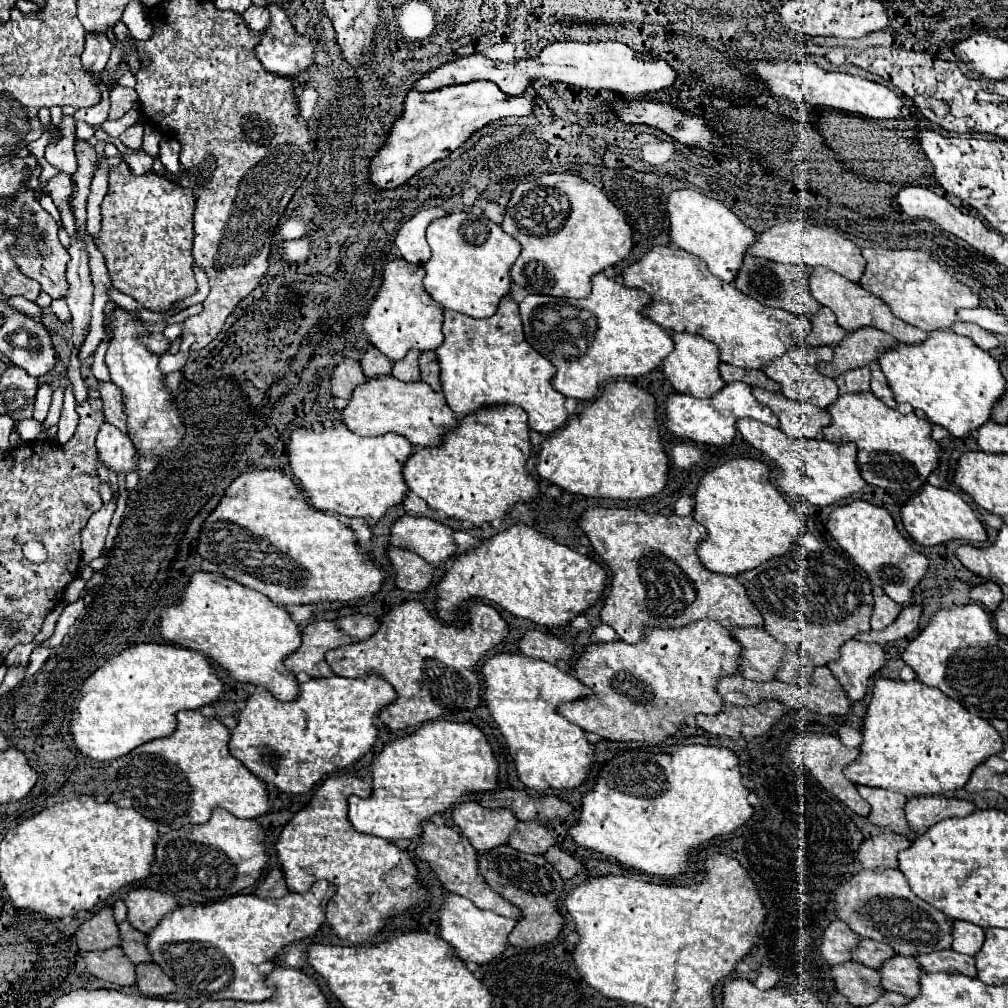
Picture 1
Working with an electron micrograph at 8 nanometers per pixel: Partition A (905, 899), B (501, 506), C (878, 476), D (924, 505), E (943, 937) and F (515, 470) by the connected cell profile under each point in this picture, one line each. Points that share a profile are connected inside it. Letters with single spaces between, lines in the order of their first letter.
A E
B F
C
D

